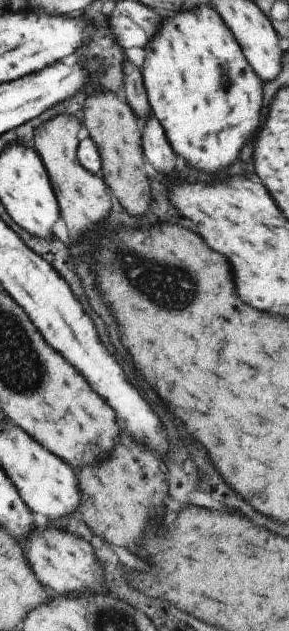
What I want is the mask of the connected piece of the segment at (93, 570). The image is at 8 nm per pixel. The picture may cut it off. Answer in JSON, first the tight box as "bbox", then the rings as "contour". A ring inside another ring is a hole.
{"bbox":[22,527,100,594],"contour":[[[44,527],[44,529],[34,529],[32,535],[28,535],[22,541],[22,551],[26,553],[26,561],[30,565],[30,569],[34,571],[36,579],[40,579],[44,585],[48,585],[54,594],[69,594],[76,591],[94,592],[100,583],[100,563],[92,557],[90,545],[80,539],[74,537],[73,533],[62,530],[60,528]]]}

